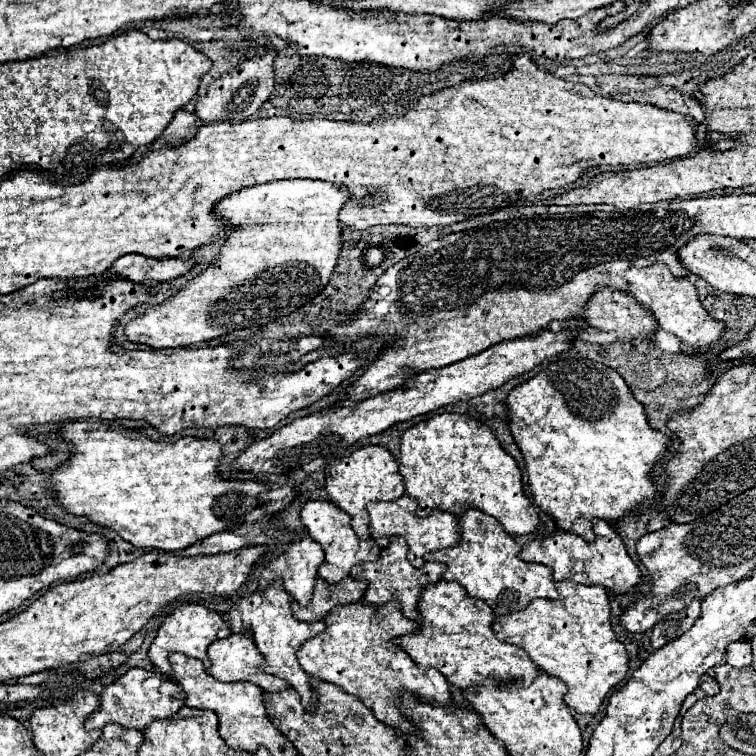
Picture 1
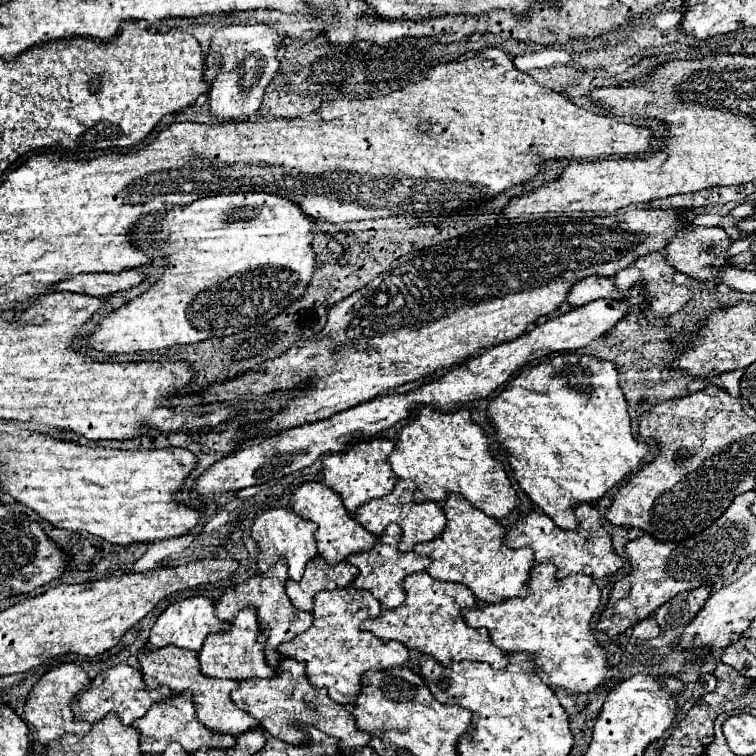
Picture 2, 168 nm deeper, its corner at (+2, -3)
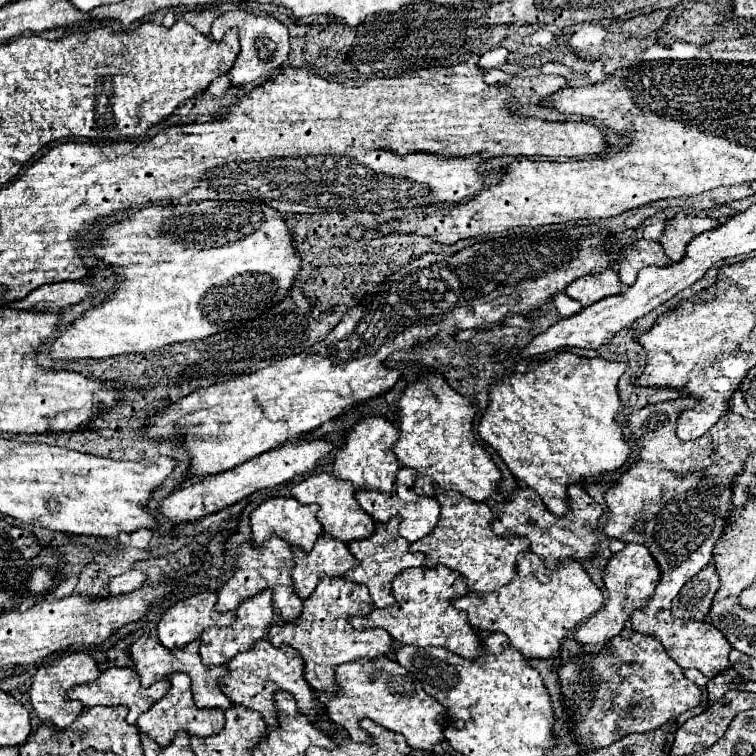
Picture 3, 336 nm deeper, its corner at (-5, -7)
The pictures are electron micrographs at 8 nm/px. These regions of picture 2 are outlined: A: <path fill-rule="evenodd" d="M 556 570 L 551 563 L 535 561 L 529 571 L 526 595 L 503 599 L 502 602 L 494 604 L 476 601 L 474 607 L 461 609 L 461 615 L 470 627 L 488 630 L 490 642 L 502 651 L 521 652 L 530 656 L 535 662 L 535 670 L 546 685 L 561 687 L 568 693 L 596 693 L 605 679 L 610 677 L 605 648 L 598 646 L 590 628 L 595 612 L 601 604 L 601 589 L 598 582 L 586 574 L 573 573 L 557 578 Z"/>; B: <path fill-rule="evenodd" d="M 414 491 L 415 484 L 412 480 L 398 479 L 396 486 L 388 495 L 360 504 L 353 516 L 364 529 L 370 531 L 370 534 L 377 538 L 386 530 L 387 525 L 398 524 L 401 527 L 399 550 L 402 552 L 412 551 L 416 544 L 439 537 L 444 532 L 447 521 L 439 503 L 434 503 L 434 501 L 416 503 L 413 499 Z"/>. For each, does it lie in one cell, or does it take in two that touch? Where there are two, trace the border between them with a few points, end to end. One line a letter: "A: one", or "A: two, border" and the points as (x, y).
A: one
B: one

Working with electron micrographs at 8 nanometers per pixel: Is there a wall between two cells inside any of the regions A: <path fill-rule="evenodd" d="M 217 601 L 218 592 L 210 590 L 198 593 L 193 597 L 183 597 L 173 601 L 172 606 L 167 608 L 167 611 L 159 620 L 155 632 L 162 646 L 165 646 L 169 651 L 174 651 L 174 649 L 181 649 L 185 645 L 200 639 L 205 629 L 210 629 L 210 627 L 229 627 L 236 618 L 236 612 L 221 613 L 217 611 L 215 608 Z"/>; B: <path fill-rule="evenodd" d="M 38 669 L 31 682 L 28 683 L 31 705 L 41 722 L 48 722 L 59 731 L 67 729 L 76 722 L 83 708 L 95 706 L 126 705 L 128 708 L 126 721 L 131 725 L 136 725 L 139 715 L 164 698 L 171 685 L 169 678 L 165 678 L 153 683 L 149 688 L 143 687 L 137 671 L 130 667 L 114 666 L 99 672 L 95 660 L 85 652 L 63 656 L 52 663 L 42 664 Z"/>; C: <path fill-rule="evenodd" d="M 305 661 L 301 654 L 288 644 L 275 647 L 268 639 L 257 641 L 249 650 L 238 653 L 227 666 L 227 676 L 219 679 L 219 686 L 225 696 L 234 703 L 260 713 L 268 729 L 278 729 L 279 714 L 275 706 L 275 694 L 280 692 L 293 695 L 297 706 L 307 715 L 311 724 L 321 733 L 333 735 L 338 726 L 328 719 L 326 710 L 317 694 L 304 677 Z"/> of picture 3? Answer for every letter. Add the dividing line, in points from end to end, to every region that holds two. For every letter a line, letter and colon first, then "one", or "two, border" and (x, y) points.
A: one
B: two, border (100, 672), (93, 682), (73, 686), (67, 692), (73, 700), (76, 699), (84, 707)
C: one

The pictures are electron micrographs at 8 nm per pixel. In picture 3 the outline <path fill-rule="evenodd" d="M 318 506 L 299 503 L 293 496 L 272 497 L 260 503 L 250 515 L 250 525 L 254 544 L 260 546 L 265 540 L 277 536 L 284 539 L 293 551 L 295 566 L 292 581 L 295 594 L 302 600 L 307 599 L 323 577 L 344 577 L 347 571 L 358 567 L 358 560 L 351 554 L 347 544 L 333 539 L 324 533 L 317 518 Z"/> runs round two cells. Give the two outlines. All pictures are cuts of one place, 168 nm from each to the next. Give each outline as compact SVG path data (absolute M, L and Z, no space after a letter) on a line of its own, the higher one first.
M293 496L272 497L260 503L250 515L250 525L254 544L260 546L265 540L277 536L284 539L291 548L300 548L303 552L311 552L313 546L323 532L317 518L318 506L299 503Z
M322 532L318 537L311 552L303 552L300 548L293 547L293 561L295 566L292 569L292 581L295 594L302 600L307 599L323 577L338 578L344 577L347 571L358 567L358 560L351 554L347 544L333 539L331 535Z

